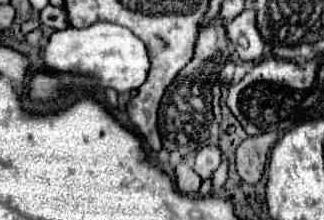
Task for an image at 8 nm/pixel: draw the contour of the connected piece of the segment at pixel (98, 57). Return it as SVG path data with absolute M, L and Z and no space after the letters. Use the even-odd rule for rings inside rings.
M96 22L86 28L70 26L66 30L54 32L46 44L44 61L46 70L79 77L88 76L100 88L114 88L118 92L130 92L140 88L146 82L150 70L150 56L144 42L128 28L110 22ZM70 66L78 68L70 70Z

